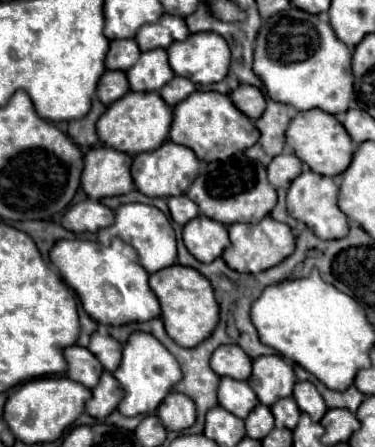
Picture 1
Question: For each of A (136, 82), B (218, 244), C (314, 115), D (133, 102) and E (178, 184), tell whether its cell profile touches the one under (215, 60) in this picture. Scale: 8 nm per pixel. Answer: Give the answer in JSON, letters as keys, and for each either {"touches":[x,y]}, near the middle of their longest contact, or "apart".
{"A":{"touches":[169,64]},"B":"apart","C":"apart","D":"apart","E":"apart"}

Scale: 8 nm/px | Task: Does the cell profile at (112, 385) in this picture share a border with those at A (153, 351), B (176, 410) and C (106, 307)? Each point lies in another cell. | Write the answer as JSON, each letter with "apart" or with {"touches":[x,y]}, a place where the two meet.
{"A":{"touches":[121,387]},"B":"apart","C":"apart"}

